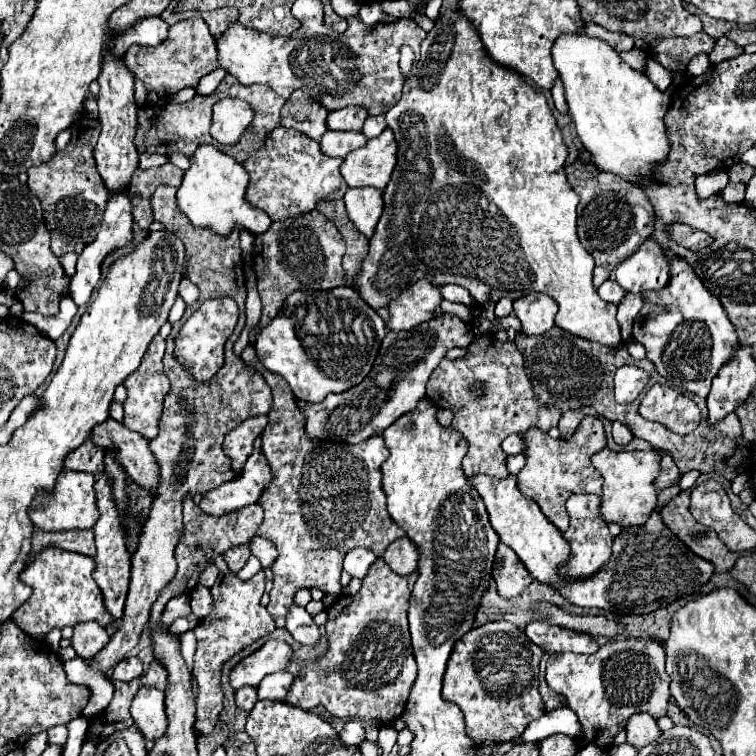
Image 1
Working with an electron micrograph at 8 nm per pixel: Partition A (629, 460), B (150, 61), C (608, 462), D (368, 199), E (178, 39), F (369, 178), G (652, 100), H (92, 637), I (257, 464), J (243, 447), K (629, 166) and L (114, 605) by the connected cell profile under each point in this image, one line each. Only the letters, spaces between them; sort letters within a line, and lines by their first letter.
A C
B E
D
F
G K
H
I
J
L

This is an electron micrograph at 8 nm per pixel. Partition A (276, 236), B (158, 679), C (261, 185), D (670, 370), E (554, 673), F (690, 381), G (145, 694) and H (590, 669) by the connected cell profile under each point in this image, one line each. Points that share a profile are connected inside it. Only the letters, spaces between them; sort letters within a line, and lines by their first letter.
A
B
C
D F
E H
G

